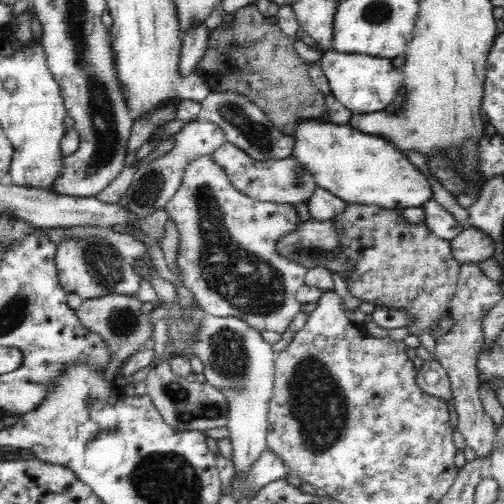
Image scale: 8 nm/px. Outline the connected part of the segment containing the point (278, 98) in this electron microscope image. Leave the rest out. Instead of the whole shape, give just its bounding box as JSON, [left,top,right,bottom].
[193,3,326,136]

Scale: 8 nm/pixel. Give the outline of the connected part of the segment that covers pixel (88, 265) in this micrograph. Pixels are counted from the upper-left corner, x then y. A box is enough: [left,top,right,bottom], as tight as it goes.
[55,236,140,300]

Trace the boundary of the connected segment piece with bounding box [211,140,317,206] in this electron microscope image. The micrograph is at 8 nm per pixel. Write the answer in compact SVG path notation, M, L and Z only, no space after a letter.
M226 140L211 154L213 162L218 163L234 189L257 201L286 203L294 206L297 202L307 202L317 184L299 162L293 157L283 160L269 160L262 162L261 159L250 158L245 150L228 143Z

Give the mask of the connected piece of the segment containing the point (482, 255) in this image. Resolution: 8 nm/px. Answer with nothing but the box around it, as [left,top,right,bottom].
[451,227,494,263]

